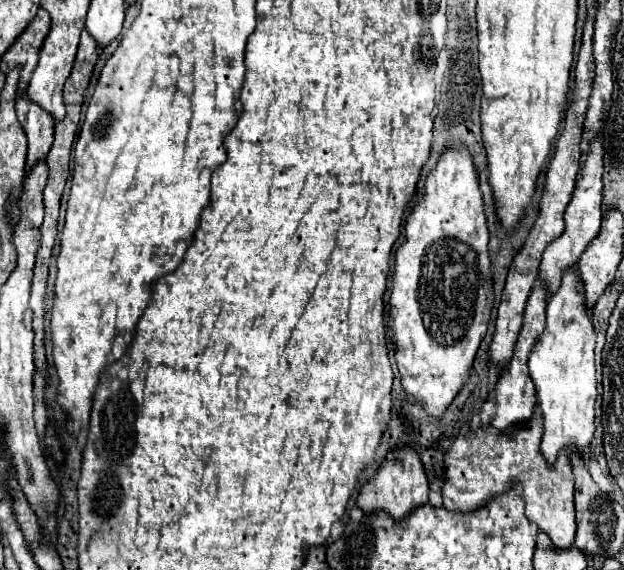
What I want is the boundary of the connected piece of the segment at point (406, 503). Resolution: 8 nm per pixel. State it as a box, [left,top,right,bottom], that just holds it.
[357,448,429,520]

